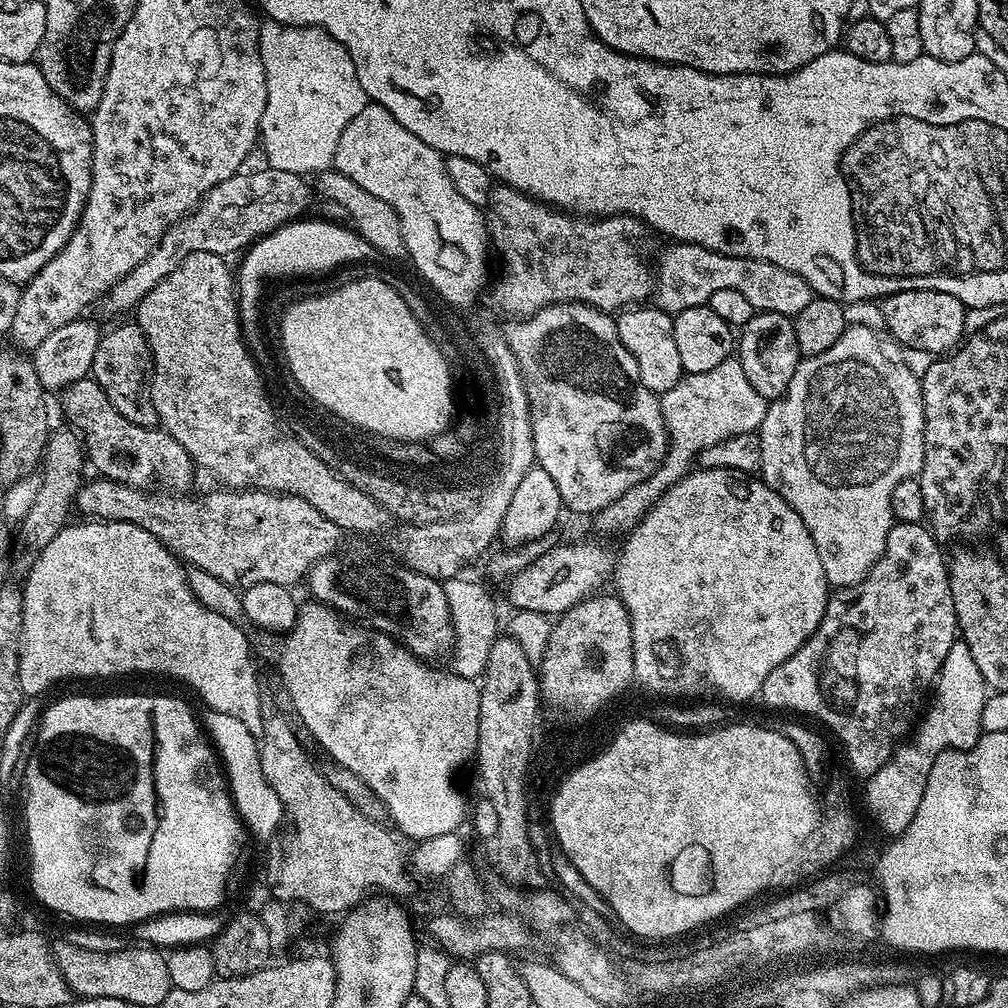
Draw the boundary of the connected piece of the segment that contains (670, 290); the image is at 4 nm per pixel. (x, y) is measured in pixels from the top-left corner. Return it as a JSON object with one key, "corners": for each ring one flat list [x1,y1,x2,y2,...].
{"corners":[[669,243,669,248,660,256,660,265,654,268,654,300,655,307,666,313,675,314,686,308,693,308,699,304,707,304,710,294,714,290,739,290,750,302,756,312,777,312,783,316,795,317,802,306,807,306,814,293,812,287,798,274,790,270,782,270,782,266,774,266,765,260,751,260,745,256,727,256,718,254,714,250,706,250,697,244]]}

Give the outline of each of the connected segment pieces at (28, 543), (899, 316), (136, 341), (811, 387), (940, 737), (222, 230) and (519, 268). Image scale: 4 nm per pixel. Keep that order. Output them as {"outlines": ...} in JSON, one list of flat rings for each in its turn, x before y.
{"outlines":[[[53,431,48,438,48,445,44,448,42,471,39,473,40,485,32,496,32,505,27,505,26,511,19,521,18,544,20,548,21,569,31,568,33,560,39,556,50,542,69,523,68,511,76,504,76,494,82,487,80,471,86,468,86,453,82,447,82,441,75,431,68,432]],[[938,290,896,292,892,296,883,297,882,309,887,335,905,349,948,354,961,343,966,332,964,326,966,309,962,301,954,298,954,294,942,294]],[[135,322,120,324,117,328,112,328,109,332,105,331,101,335,98,342,98,350,94,350,94,362,92,363,90,376,91,379,98,382,98,386,104,391,106,398,110,398,114,410,118,410,118,414,122,414,122,418,126,418,138,426,155,428,158,421,156,419,156,411,154,410,154,402,152,401,152,387,149,381,148,361,150,361,150,354,148,337,140,329,140,325]],[[847,327,842,338,817,356,801,359,794,370,794,378,790,378,790,386,786,394,779,400,769,403,764,420,758,429,760,439,760,454,758,457,758,472,764,483,771,484,772,489,784,499,791,508,802,518,806,530,810,530,810,538,814,538,814,546,818,550,818,558,822,558,822,570,829,585,847,587,864,579,872,565,880,559,884,552,888,532,893,526,892,511,890,510,890,493,894,486,907,476,916,476,924,461,924,399,920,393,920,380,916,379,897,354,893,351,892,342,884,342,885,337,870,329]],[[957,638,950,646,940,673,936,675,931,696,932,705,923,709,911,735,897,743,888,760,873,776,863,781,868,812,880,823,884,832,899,834,910,824,924,793,924,778,938,754,947,748,973,748,982,735,980,718,984,708,986,685,982,670,978,670,974,658,970,658,970,646,963,638]],[[267,166,261,168,258,172,245,171,226,178,226,182,215,184,201,196,200,203,187,216,168,227,151,254,111,288,113,310,131,313,140,300,146,298,146,294,150,294,150,290,170,274,170,270,178,270,190,254,209,252,227,257,228,252,247,249,261,237,299,219,305,213,303,211,311,207,314,195,305,177]],[[496,186,493,187,490,194,490,202,486,209,486,223,491,247,494,249,498,260,506,264,506,283,504,283,504,288,501,288,500,294,503,296,505,304,511,305,511,308,528,309,540,303,561,304,563,302,579,302,589,304,591,308,599,308,601,312,612,314,625,306,632,306,637,302,643,301,640,299,646,297,647,294,649,297,650,272,649,269,648,272,644,269,644,264,640,261,640,256,636,253,635,246,628,241,628,232,624,229,625,221,623,219,581,218,579,215,569,214,563,210,553,210,549,205,529,196,526,192,519,192,516,188]]]}

